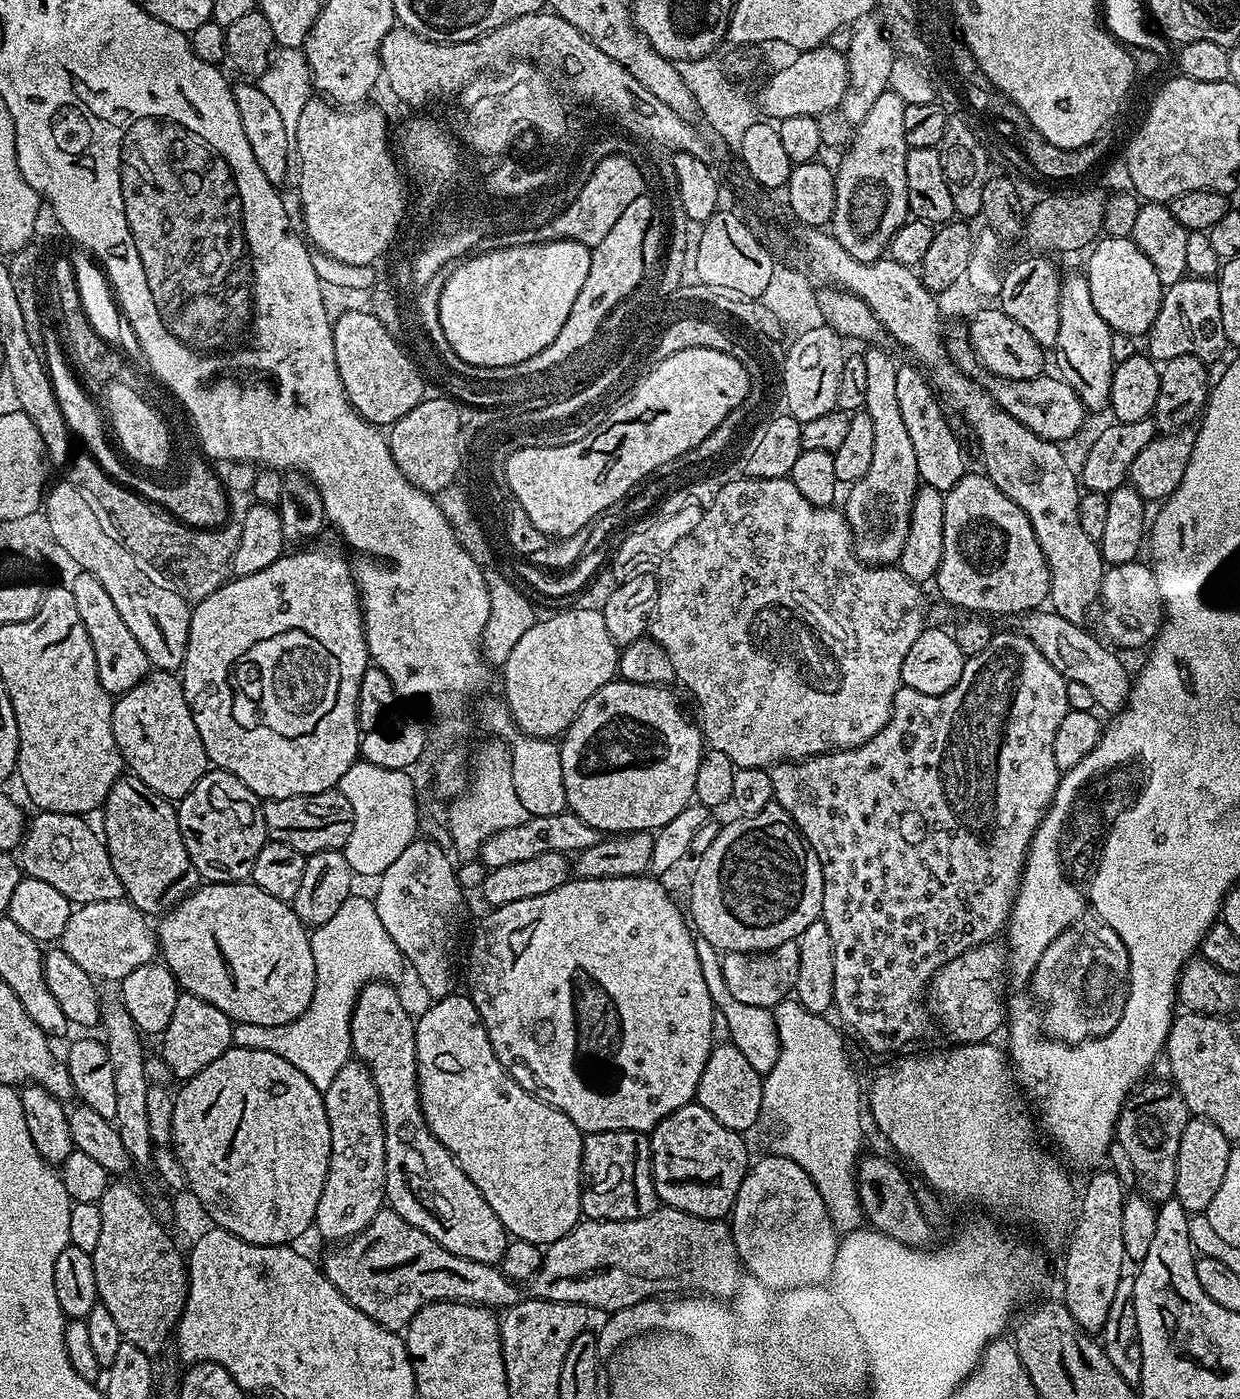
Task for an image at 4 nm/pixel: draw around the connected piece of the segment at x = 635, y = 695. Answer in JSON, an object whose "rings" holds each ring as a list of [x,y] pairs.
{"rings":[[[613,678],[609,684],[599,688],[588,699],[582,706],[582,710],[578,710],[574,722],[562,737],[559,750],[562,764],[562,781],[565,782],[567,811],[572,812],[578,818],[582,818],[582,822],[587,822],[589,826],[594,826],[601,834],[627,834],[630,832],[652,832],[653,830],[658,830],[662,826],[666,826],[666,822],[670,822],[670,818],[674,818],[677,814],[682,814],[682,810],[686,810],[688,805],[693,803],[696,795],[694,778],[698,778],[698,762],[704,757],[706,741],[703,732],[700,730],[699,723],[693,717],[691,720],[684,713],[684,708],[680,705],[679,698],[672,691],[673,689],[668,686],[635,684],[629,680]]]}

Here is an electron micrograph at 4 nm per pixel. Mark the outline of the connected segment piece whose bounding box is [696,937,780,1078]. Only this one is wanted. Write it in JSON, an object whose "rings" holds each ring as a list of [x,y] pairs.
{"rings":[[[700,937],[696,939],[696,949],[706,990],[710,993],[713,1007],[724,1013],[728,1023],[729,1043],[732,1043],[745,1055],[746,1062],[749,1062],[750,1066],[757,1070],[762,1078],[767,1076],[774,1068],[775,1063],[778,1062],[778,1054],[780,1053],[775,1013],[768,1008],[749,1006],[749,1004],[736,1001],[730,993],[726,981],[724,981],[722,956],[719,949]]]}

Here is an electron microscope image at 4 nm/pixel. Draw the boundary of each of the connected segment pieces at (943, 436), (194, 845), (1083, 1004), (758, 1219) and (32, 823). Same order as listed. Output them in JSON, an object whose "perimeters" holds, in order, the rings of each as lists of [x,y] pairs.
{"perimeters":[[[[903,363],[898,367],[898,407],[902,414],[902,423],[910,434],[914,455],[918,458],[918,474],[921,481],[927,487],[946,493],[966,474],[964,452],[960,449],[959,438],[952,433],[952,428],[948,425],[939,402],[936,401],[937,393],[929,377],[919,367],[917,368],[912,364]]],[[[205,772],[194,790],[179,800],[176,817],[190,862],[194,862],[201,878],[213,884],[235,884],[251,877],[254,858],[258,858],[258,850],[269,841],[268,831],[260,797],[234,778],[234,774]]],[[[1081,914],[1071,926],[1062,934],[1058,934],[1058,938],[1054,938],[1054,942],[1050,942],[1050,946],[1046,946],[1046,950],[1042,954],[1042,958],[1038,958],[1036,969],[1032,971],[1030,977],[1030,989],[1034,995],[1040,999],[1040,1004],[1044,1007],[1044,1022],[1042,1028],[1052,1040],[1060,1040],[1064,1044],[1081,1044],[1087,1040],[1097,1040],[1099,1036],[1109,1036],[1114,1030],[1114,1026],[1118,1026],[1118,1022],[1122,1018],[1122,1010],[1126,1004],[1128,997],[1128,955],[1126,948],[1121,945],[1118,934],[1114,934],[1114,930],[1110,930],[1110,926],[1106,926],[1106,922],[1095,914]]],[[[767,1154],[753,1163],[738,1186],[738,1198],[730,1213],[730,1227],[734,1246],[740,1255],[741,1265],[747,1275],[758,1278],[773,1293],[779,1294],[788,1288],[805,1288],[815,1284],[827,1285],[832,1278],[838,1233],[832,1227],[830,1214],[826,1214],[826,1202],[818,1194],[818,1186],[810,1182],[810,1174],[785,1156]]],[[[37,811],[35,815],[33,820],[31,817],[27,821],[24,838],[18,849],[18,863],[24,876],[33,876],[54,886],[54,890],[58,890],[58,894],[62,894],[76,906],[90,902],[125,899],[126,893],[122,882],[118,878],[118,874],[114,874],[114,862],[110,862],[108,846],[104,843],[101,833],[97,829],[95,832],[87,824],[84,816],[41,811]]]]}

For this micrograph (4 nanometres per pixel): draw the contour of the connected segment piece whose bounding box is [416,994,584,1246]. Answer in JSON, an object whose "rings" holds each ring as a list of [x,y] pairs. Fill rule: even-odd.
{"rings":[[[467,994],[456,995],[441,996],[435,1002],[429,1003],[432,1005],[416,1020],[416,1057],[418,1058],[420,1109],[426,1118],[426,1126],[430,1126],[434,1138],[438,1138],[438,1142],[442,1142],[442,1146],[446,1146],[446,1150],[450,1150],[450,1154],[458,1162],[458,1166],[464,1171],[466,1178],[470,1178],[470,1182],[474,1182],[474,1186],[478,1186],[482,1198],[486,1198],[490,1210],[494,1210],[494,1214],[498,1214],[498,1218],[502,1222],[502,1226],[507,1230],[509,1237],[534,1242],[541,1246],[558,1242],[558,1238],[570,1234],[573,1226],[579,1224],[582,1219],[580,1211],[580,1190],[582,1187],[580,1163],[582,1162],[582,1150],[584,1149],[584,1136],[580,1129],[574,1126],[574,1122],[570,1122],[570,1118],[566,1114],[552,1108],[545,1100],[540,1099],[539,1095],[533,1094],[531,1091],[528,1093],[508,1073],[511,1071],[496,1057],[494,1046],[490,1046],[486,1026],[480,1020],[480,1015],[474,1006],[472,997]]]}

